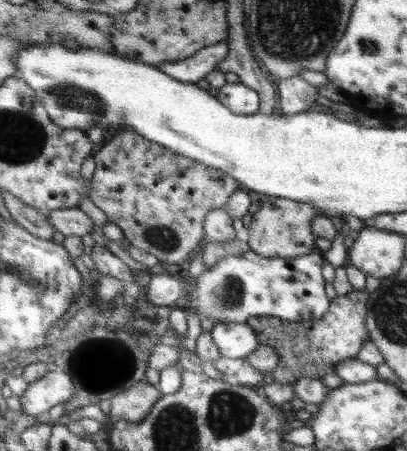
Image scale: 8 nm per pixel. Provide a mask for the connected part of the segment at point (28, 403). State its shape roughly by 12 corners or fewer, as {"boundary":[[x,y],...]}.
{"boundary":[[49,369],[28,383],[17,409],[47,413],[75,396],[71,375]]}

